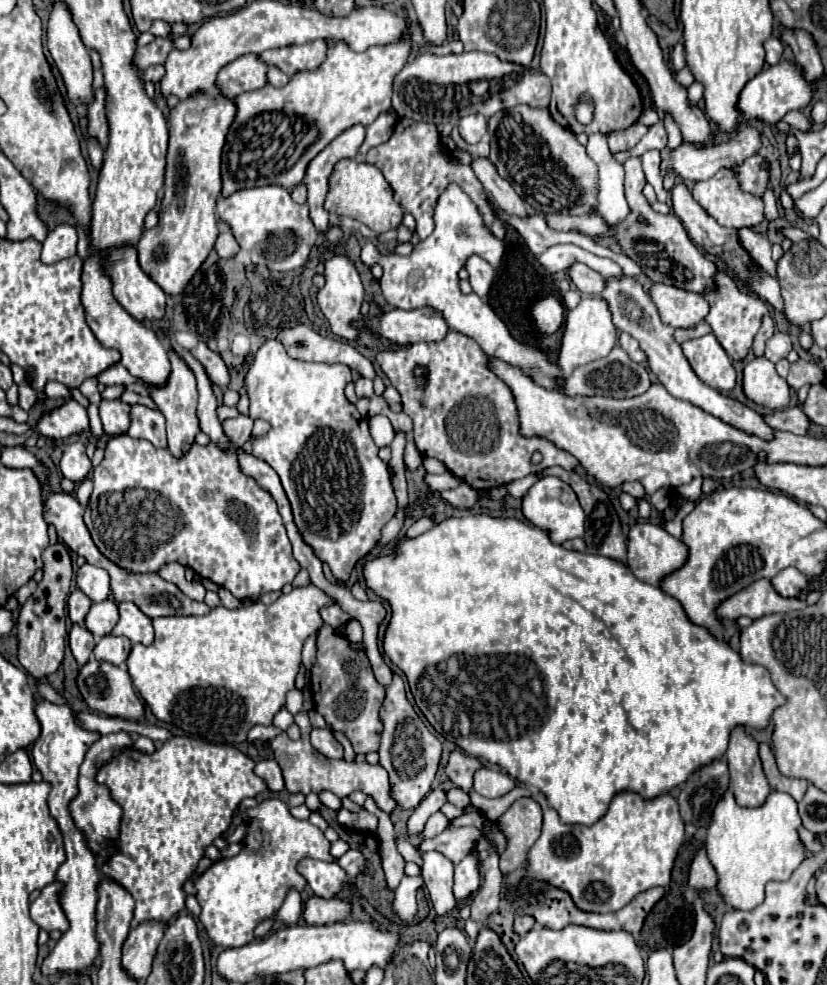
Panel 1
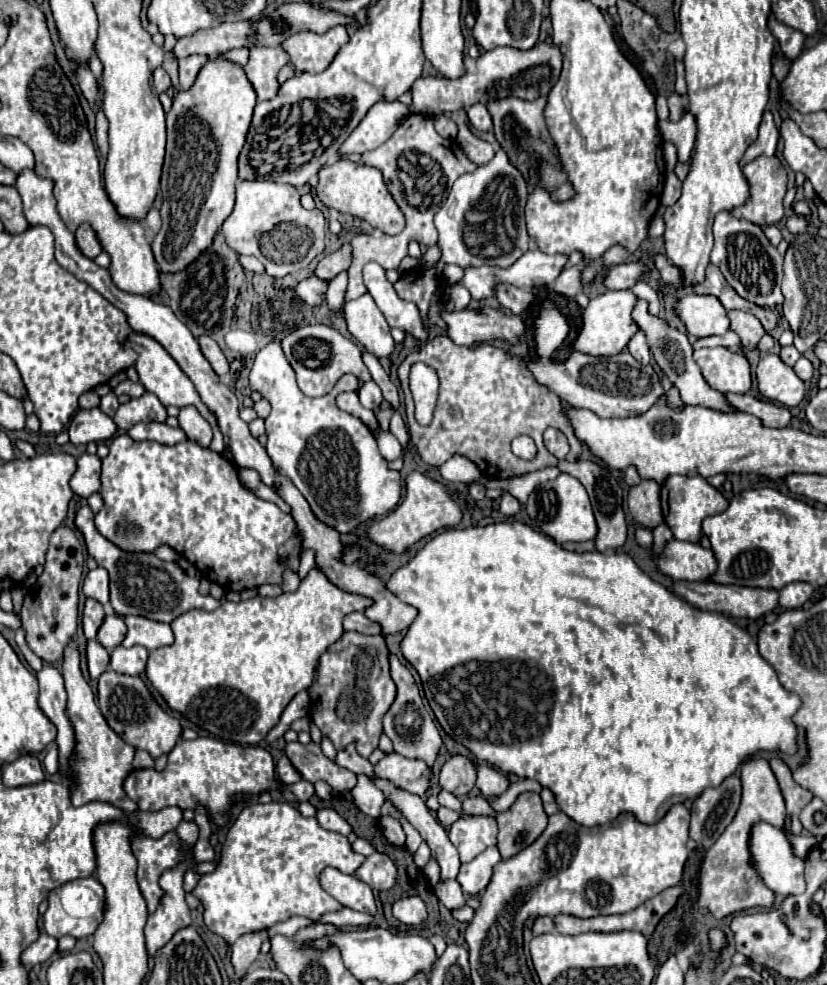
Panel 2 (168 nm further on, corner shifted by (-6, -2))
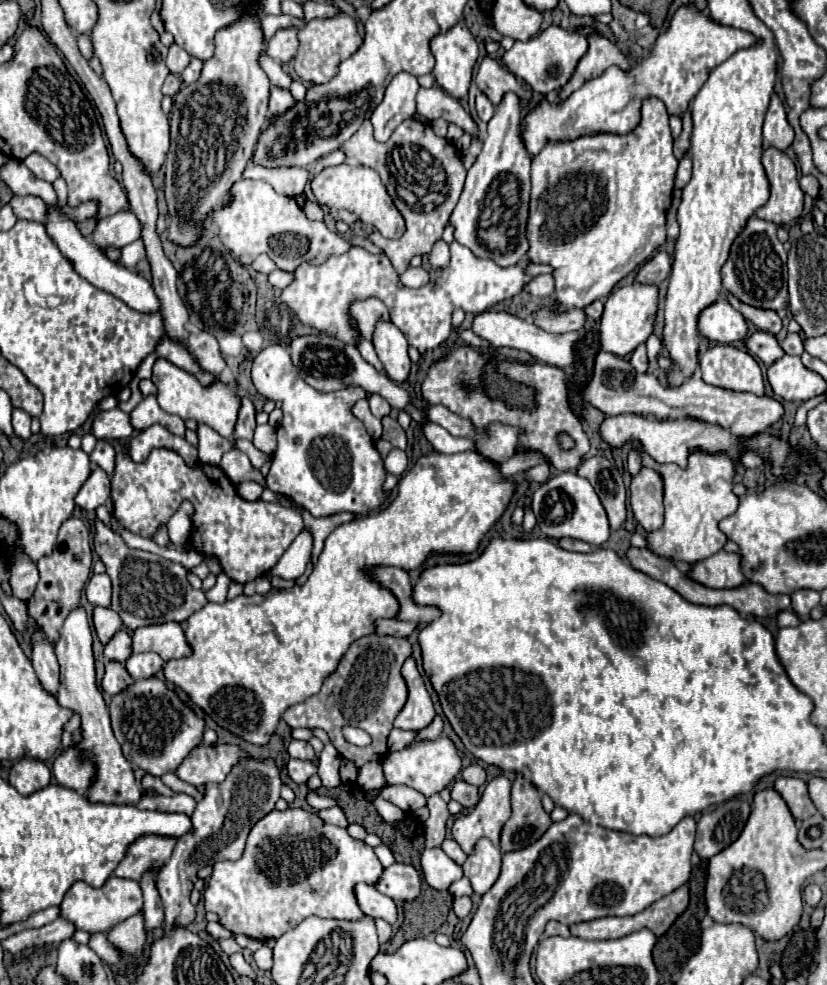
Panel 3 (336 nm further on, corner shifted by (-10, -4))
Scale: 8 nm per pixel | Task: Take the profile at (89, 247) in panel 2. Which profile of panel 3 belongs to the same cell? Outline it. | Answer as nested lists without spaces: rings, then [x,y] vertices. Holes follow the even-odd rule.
[[[128,206],[128,208],[124,208],[124,212],[98,220],[98,226],[96,226],[92,238],[98,248],[110,248],[110,246],[124,248],[126,244],[140,238],[142,228],[144,226],[140,224],[138,216]]]

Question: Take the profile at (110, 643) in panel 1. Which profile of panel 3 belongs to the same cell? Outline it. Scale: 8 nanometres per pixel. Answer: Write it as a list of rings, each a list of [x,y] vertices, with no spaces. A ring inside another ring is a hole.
[[[142,652],[142,654],[132,654],[126,660],[126,670],[130,672],[130,676],[134,680],[142,680],[142,678],[152,678],[154,674],[158,674],[164,666],[164,660],[156,654],[156,652]]]

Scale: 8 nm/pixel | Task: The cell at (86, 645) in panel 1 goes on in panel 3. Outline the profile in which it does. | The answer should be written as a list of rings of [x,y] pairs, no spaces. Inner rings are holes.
[[[120,662],[106,664],[106,674],[102,678],[102,688],[106,694],[116,696],[116,692],[122,692],[132,682],[134,680],[132,680],[132,676],[128,676],[128,670],[124,668],[124,664],[120,664]]]

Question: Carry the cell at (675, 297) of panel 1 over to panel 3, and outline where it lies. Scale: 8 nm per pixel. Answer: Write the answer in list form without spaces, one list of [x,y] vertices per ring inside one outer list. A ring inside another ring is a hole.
[[[720,298],[700,314],[700,332],[712,342],[732,344],[744,340],[748,334],[748,324],[744,316],[734,310],[728,300]]]

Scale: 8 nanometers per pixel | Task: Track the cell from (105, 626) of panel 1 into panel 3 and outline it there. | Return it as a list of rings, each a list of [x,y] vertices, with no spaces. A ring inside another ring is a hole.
[[[120,630],[120,632],[110,640],[110,644],[106,644],[106,648],[104,648],[104,656],[106,656],[108,660],[116,660],[116,662],[128,660],[130,654],[132,654],[132,638],[130,638],[124,630]]]

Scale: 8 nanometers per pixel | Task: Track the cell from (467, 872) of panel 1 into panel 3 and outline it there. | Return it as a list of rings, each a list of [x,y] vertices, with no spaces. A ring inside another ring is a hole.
[[[478,840],[472,856],[468,856],[468,860],[462,864],[464,876],[472,882],[472,888],[478,896],[486,894],[492,888],[492,884],[498,880],[498,876],[500,876],[500,856],[502,856],[500,850],[490,840]]]

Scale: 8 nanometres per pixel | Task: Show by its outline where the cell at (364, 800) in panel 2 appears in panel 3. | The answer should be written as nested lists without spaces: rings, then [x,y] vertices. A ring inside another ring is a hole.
[[[386,786],[386,788],[382,788],[382,798],[390,800],[404,812],[414,812],[414,810],[426,806],[426,796],[408,786]]]

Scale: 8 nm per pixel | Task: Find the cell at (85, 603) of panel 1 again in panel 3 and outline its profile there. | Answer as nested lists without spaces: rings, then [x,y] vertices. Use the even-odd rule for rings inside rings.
[[[96,606],[92,620],[94,620],[94,628],[96,628],[96,634],[98,634],[98,638],[100,638],[102,644],[108,644],[110,638],[112,638],[118,630],[122,630],[122,620],[120,620],[120,616],[118,616],[114,610],[110,610],[110,608],[100,608],[100,606]]]

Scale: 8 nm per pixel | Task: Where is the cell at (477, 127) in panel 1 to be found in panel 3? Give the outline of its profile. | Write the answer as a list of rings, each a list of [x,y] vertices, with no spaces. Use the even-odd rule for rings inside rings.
[[[478,94],[478,96],[476,96],[476,110],[478,110],[478,116],[480,116],[484,122],[488,122],[488,120],[492,118],[492,114],[494,114],[494,104],[488,100],[488,96]]]

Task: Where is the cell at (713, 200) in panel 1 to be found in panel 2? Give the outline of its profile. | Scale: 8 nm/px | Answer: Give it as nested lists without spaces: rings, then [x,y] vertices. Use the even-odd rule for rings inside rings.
[[[758,156],[756,160],[752,160],[750,164],[746,164],[742,168],[742,174],[748,180],[750,196],[748,196],[748,202],[744,206],[732,208],[730,214],[734,218],[748,220],[748,222],[758,224],[758,226],[762,226],[762,222],[764,222],[764,226],[770,226],[770,224],[776,224],[778,220],[782,220],[782,216],[784,216],[782,198],[786,194],[786,170],[780,164],[780,160],[776,156]]]

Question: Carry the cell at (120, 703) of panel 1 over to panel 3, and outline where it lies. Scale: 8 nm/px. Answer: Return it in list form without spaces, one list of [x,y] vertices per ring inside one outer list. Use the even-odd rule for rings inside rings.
[[[160,678],[136,680],[124,692],[112,696],[110,718],[124,758],[152,776],[176,772],[184,758],[188,758],[188,754],[202,744],[206,726],[204,718],[196,716],[196,712],[186,702],[182,702],[180,696]]]

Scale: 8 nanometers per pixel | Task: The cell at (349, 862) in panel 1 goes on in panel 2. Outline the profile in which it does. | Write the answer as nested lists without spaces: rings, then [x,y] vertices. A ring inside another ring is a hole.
[[[370,854],[362,862],[362,866],[354,874],[362,882],[366,882],[372,890],[388,890],[394,886],[396,880],[396,866],[386,854]]]

